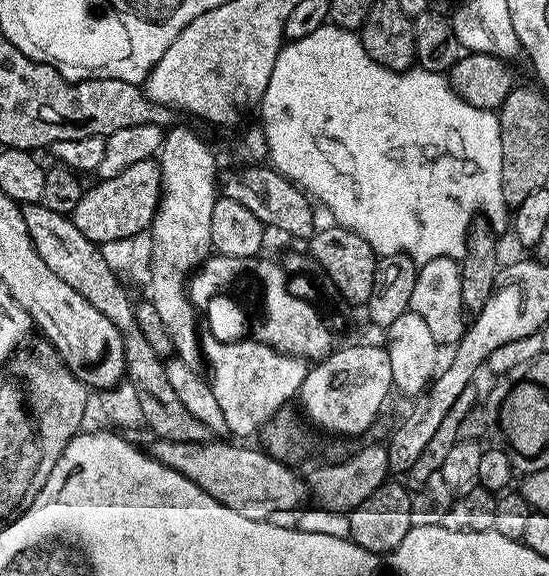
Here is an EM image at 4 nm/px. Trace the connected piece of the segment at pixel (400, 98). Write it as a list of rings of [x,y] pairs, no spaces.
[[[333,23],[322,25],[320,31],[304,39],[283,44],[276,59],[276,67],[272,67],[272,79],[268,79],[268,91],[264,91],[260,106],[260,126],[267,137],[269,164],[305,190],[319,206],[322,204],[338,220],[335,222],[341,228],[351,229],[353,233],[360,235],[373,247],[379,258],[406,253],[418,267],[429,260],[440,259],[441,256],[461,259],[466,255],[467,230],[479,214],[484,215],[494,231],[501,231],[508,225],[508,206],[502,190],[502,148],[498,114],[492,109],[472,107],[472,103],[460,99],[460,95],[450,88],[450,82],[443,74],[411,67],[405,73],[395,75],[389,69],[380,67],[380,63],[373,61],[368,51],[364,51],[359,45],[359,38],[351,30],[339,29]]]

